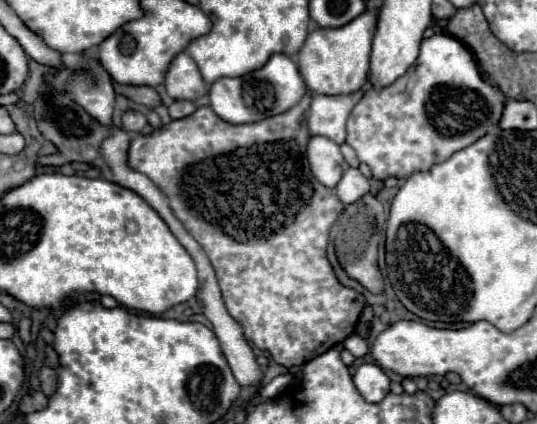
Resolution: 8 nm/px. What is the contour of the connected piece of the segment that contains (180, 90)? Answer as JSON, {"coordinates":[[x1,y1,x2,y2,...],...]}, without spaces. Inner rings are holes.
{"coordinates":[[185,52,175,56,175,60,171,62,171,68,167,70,167,76,165,76,165,88,173,100,195,102,207,94,207,84,197,64]]}

